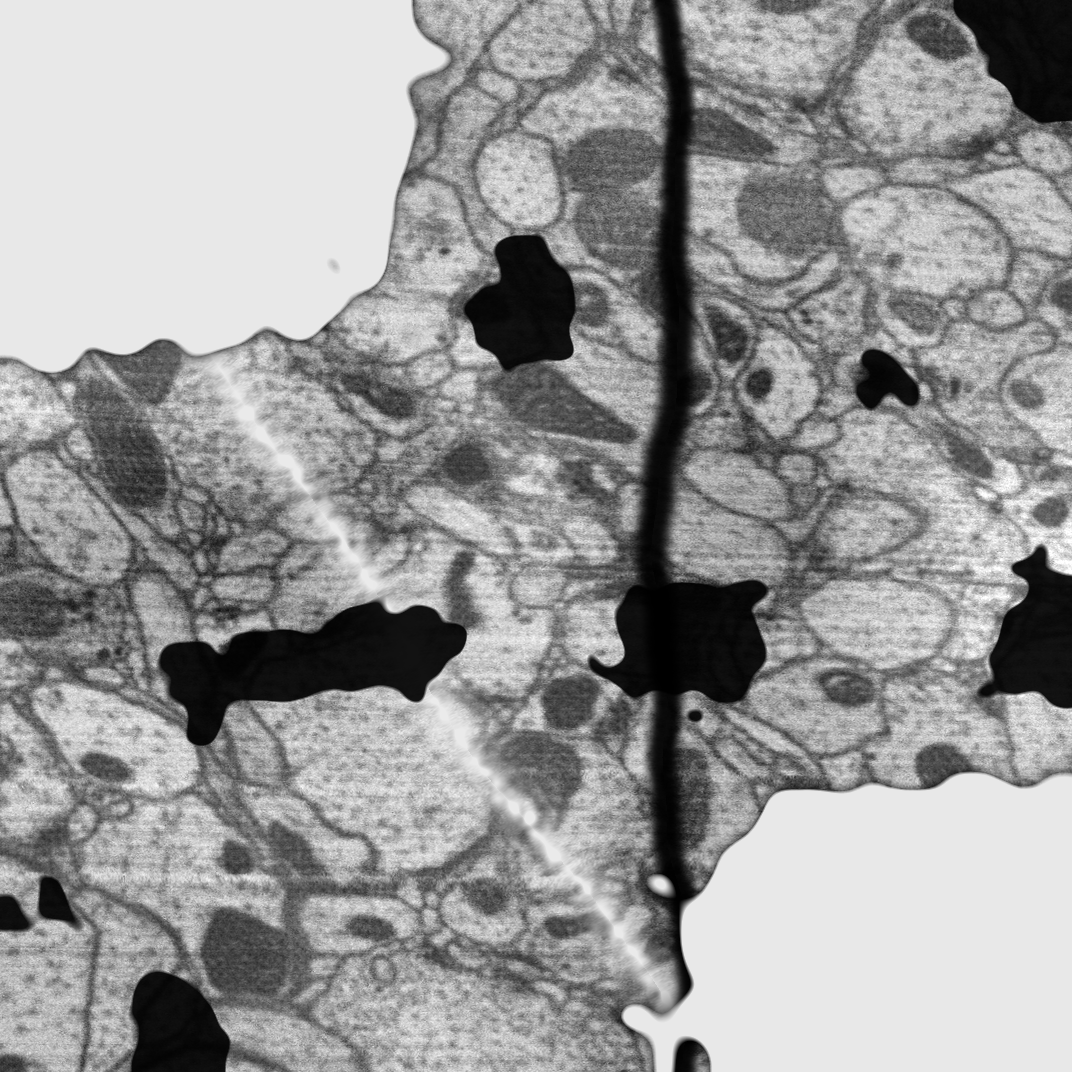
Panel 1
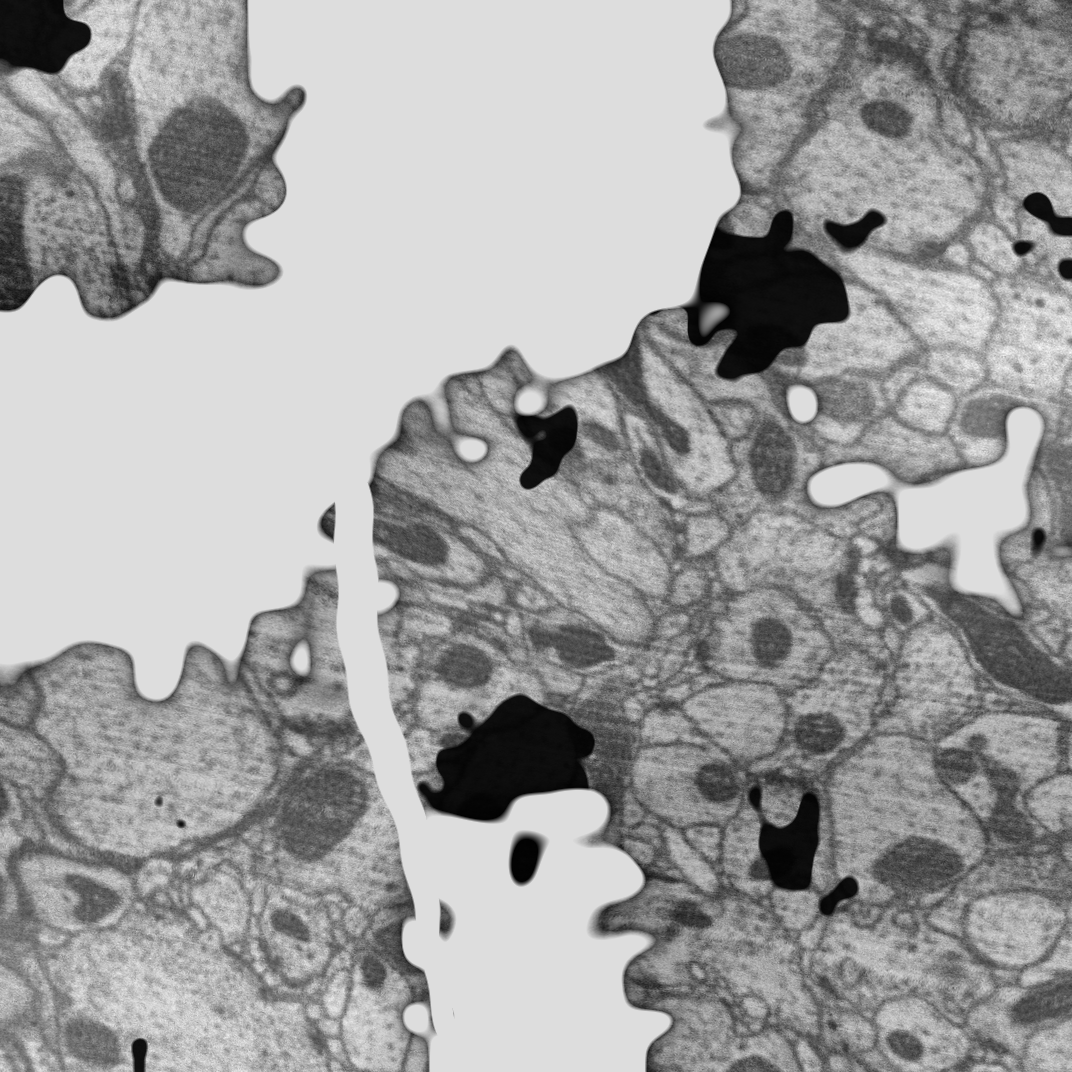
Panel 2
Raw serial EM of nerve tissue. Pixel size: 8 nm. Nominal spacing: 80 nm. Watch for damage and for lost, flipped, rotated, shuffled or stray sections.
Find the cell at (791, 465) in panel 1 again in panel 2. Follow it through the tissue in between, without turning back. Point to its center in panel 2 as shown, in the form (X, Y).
(692, 585)

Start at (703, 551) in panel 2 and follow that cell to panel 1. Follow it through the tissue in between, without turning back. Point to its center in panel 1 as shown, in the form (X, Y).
(816, 432)

